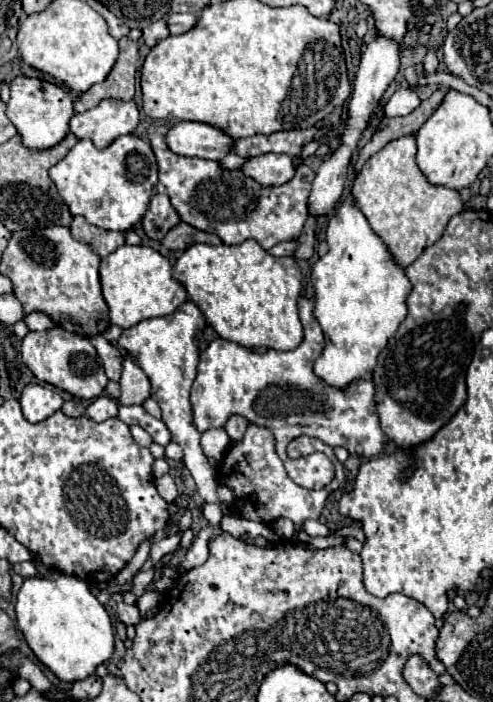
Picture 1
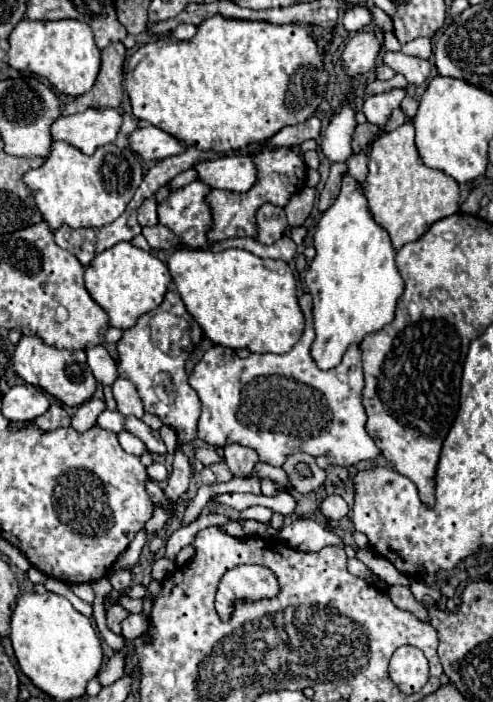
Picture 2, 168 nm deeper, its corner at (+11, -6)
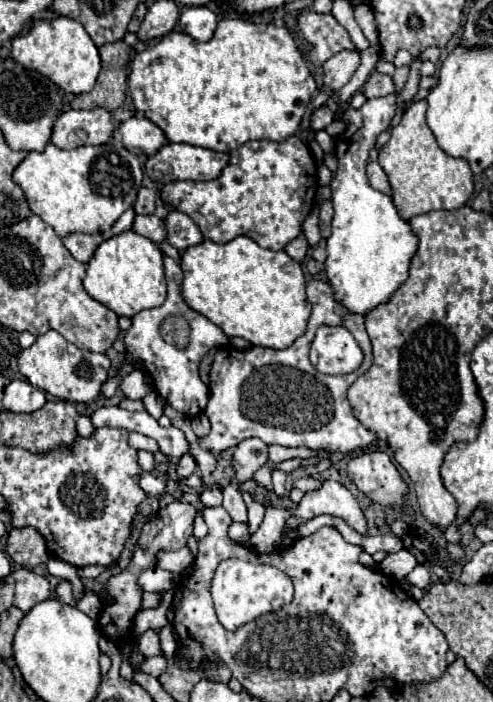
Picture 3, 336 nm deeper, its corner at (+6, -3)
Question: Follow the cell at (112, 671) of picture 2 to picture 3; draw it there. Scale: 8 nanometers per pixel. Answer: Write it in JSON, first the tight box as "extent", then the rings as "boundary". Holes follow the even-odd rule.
{"extent":[139,630,161,657],"boundary":[[[147,630],[139,637],[139,650],[145,657],[159,655],[161,651],[159,634],[155,630]]]}

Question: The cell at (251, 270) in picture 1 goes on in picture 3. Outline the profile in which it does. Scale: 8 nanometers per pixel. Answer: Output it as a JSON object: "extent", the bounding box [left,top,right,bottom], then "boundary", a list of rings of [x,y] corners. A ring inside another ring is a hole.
{"extent":[181,236,311,348],"boundary":[[[237,236],[225,244],[217,244],[213,240],[203,240],[197,246],[185,250],[181,258],[183,268],[183,298],[185,302],[213,324],[217,324],[229,338],[241,336],[255,346],[265,348],[287,348],[291,346],[307,328],[307,320],[311,314],[311,304],[305,296],[305,278],[301,264],[295,262],[287,252],[265,250],[257,246],[249,236]]]}

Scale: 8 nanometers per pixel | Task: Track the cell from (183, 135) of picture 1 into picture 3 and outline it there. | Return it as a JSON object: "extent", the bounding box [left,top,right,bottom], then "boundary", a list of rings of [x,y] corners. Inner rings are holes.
{"extent":[113,116,167,156],"boundary":[[[145,116],[129,118],[117,126],[113,138],[119,140],[135,156],[153,156],[161,146],[167,144],[167,138],[159,126],[155,126]]]}

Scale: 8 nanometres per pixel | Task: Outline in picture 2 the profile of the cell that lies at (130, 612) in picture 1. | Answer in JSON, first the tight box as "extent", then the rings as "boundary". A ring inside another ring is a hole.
{"extent":[122,613,148,641],"boundary":[[[138,613],[138,615],[128,615],[124,621],[122,621],[122,637],[126,641],[132,641],[140,635],[144,635],[148,629],[148,619],[144,613]]]}

